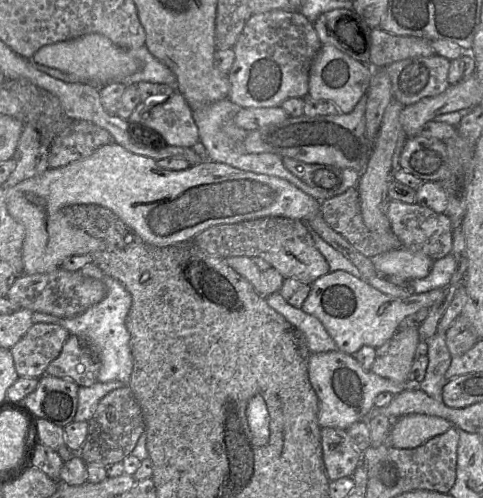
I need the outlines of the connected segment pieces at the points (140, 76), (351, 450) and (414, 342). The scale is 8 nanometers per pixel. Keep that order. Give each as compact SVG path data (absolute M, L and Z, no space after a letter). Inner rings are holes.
M145 45L139 48L128 49L127 51L132 57L139 59L143 63L143 68L127 77L123 82L125 85L136 85L144 81L167 84L174 90L177 90L175 74L166 65L156 59Z
M320 428L322 458L328 480L352 477L362 454L355 448L346 430Z
M405 321L385 344L376 349L370 371L395 382L408 381L415 350L420 342L418 326Z

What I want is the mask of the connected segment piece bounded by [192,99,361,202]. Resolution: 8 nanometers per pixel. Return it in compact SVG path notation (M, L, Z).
M222 99L207 106L192 110L192 117L197 125L199 132L199 141L202 142L206 149L208 160L216 163L227 164L229 166L246 172L252 172L256 174L263 174L280 178L282 180L287 181L303 193L312 196L315 200L319 202L322 202L333 196L342 194L349 188L357 186L361 174L352 169L342 169L339 170L339 185L331 191L319 192L310 188L300 179L291 174L283 166L280 156L273 153L246 153L243 149L242 141L245 139L248 131L237 127L233 122L235 115L241 109L242 108L239 105L233 103L229 99Z

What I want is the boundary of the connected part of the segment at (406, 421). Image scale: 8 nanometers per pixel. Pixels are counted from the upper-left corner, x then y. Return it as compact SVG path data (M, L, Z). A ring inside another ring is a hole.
M412 414L393 421L388 443L398 449L413 449L435 436L445 433L452 426L448 420L430 415Z

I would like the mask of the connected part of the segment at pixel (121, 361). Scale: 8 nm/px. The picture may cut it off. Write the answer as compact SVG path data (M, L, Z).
M89 263L80 269L80 272L94 279L101 280L106 287L105 297L97 304L88 308L81 315L74 318L60 318L41 312L32 313L34 323L52 323L65 328L70 335L79 337L87 342L97 353L101 367L98 374L98 382L109 382L118 380L128 385L133 370L133 357L130 349L130 334L126 328L126 317L131 307L131 295L125 287L105 275L95 264Z

